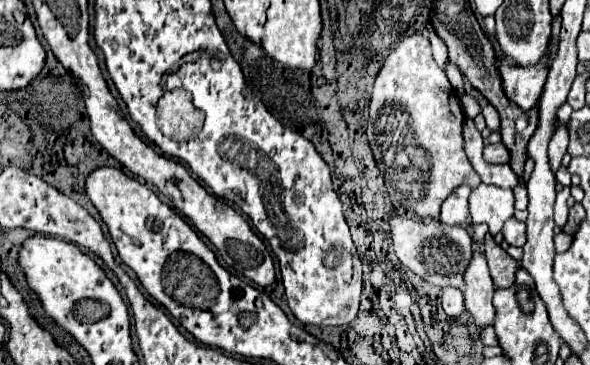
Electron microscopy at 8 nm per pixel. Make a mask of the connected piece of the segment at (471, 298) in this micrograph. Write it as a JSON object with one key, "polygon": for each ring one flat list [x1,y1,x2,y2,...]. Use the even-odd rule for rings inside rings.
{"polygon":[[478,243,472,245,472,261,464,271,464,305,466,311,476,319,478,327,486,327,494,321,496,309,492,305,492,295,496,291,488,265,484,261,484,253]]}

